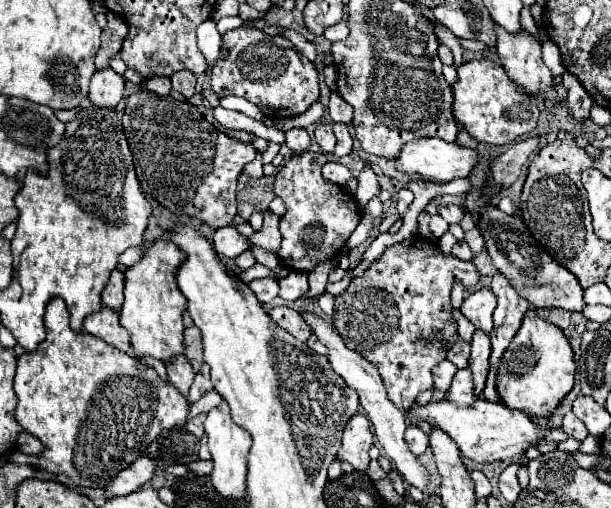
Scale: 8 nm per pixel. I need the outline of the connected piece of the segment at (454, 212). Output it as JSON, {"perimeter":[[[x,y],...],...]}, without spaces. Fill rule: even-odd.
{"perimeter":[[[442,204],[442,206],[438,208],[438,214],[440,214],[446,222],[450,222],[450,224],[458,224],[458,222],[464,218],[466,210],[460,208],[460,206],[456,206],[456,204]]]}

